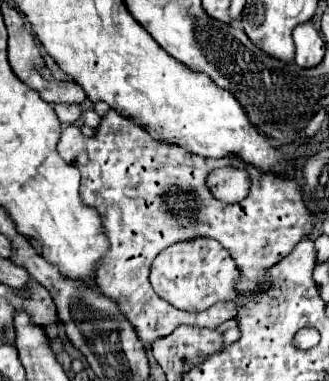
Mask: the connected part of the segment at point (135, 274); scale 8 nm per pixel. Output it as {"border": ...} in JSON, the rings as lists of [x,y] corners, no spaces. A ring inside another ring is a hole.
{"border":[[[113,109],[101,117],[93,137],[85,137],[77,125],[65,127],[57,151],[81,171],[81,199],[101,213],[103,229],[111,243],[109,253],[97,267],[97,285],[103,295],[115,299],[145,347],[151,347],[155,339],[169,335],[181,323],[215,329],[219,323],[233,319],[237,311],[235,302],[219,302],[201,313],[179,311],[165,303],[149,283],[151,263],[163,249],[197,237],[217,239],[241,271],[237,288],[249,296],[259,287],[263,273],[291,253],[295,243],[313,229],[311,213],[303,205],[301,189],[295,181],[273,173],[259,173],[253,165],[235,157],[205,159],[179,145],[155,141],[143,127],[127,121]],[[219,167],[243,167],[249,173],[251,189],[243,201],[221,203],[211,195],[207,175]]]}

